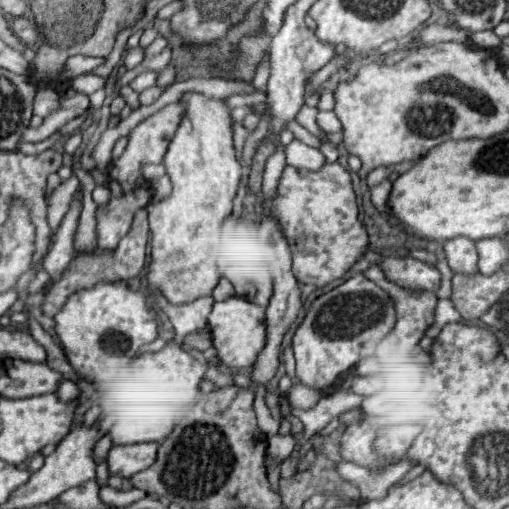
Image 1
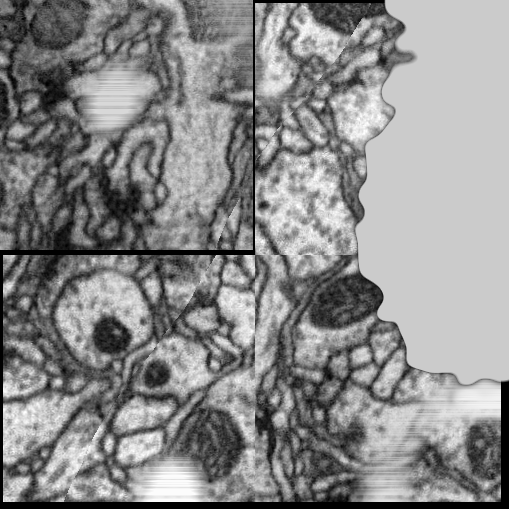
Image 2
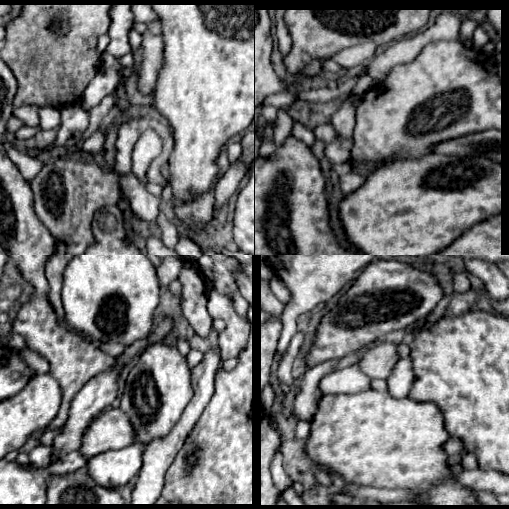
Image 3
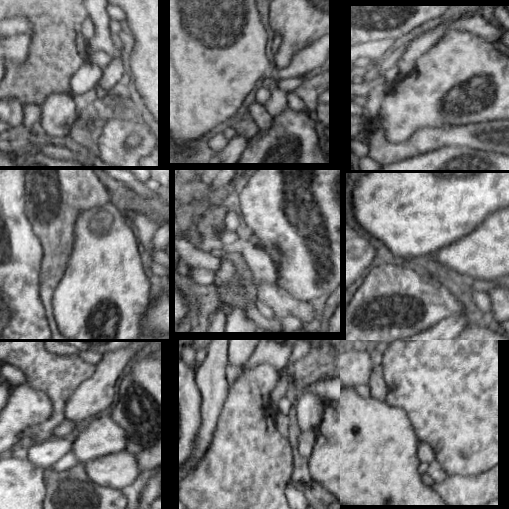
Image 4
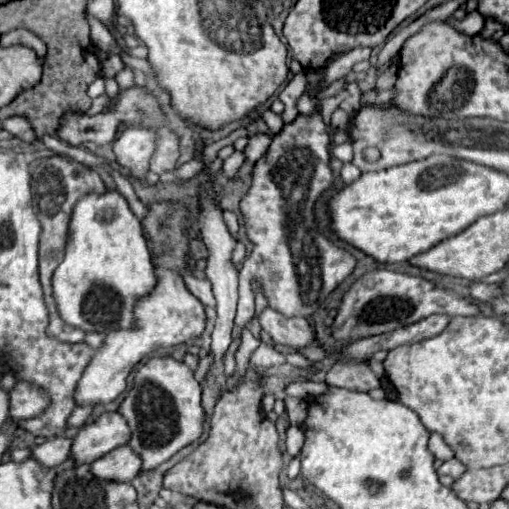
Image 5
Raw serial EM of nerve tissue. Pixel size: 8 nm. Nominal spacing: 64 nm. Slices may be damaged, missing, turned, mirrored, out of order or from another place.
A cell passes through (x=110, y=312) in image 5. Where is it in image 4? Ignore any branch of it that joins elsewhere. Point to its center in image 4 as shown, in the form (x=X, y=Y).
(x=102, y=297)

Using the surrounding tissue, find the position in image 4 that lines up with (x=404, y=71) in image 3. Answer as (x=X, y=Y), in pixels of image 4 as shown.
(x=426, y=63)

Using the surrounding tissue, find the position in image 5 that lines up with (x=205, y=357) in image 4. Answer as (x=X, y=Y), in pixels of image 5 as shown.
(x=207, y=361)

